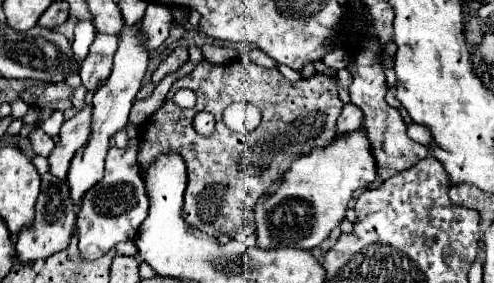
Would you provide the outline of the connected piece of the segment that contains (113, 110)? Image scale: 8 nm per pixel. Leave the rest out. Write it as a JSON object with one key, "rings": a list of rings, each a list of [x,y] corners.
{"rings":[[[128,28],[126,32],[122,32],[120,36],[120,44],[118,44],[118,52],[114,56],[114,68],[112,74],[108,78],[108,82],[94,94],[94,114],[92,114],[92,126],[90,126],[90,136],[84,148],[80,148],[70,164],[70,172],[68,172],[68,186],[70,186],[70,198],[74,200],[76,206],[82,204],[82,196],[96,184],[102,180],[104,176],[104,158],[106,152],[110,148],[110,138],[126,126],[128,122],[128,114],[132,108],[132,102],[136,98],[136,92],[140,90],[146,66],[148,66],[148,52],[138,44],[142,38],[142,28]]]}

